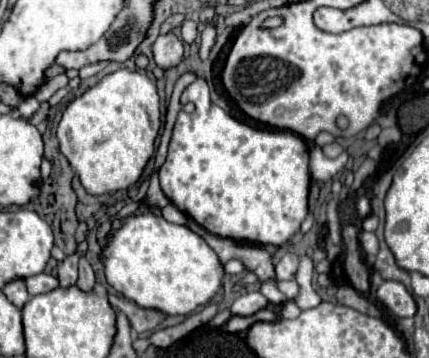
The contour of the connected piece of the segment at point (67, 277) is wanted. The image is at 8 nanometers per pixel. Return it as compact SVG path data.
M86 241L78 243L76 251L74 251L72 255L68 255L68 257L60 263L60 267L58 267L58 279L60 279L60 285L62 285L62 287L72 287L72 285L76 285L78 259L86 253L86 247L88 247Z

